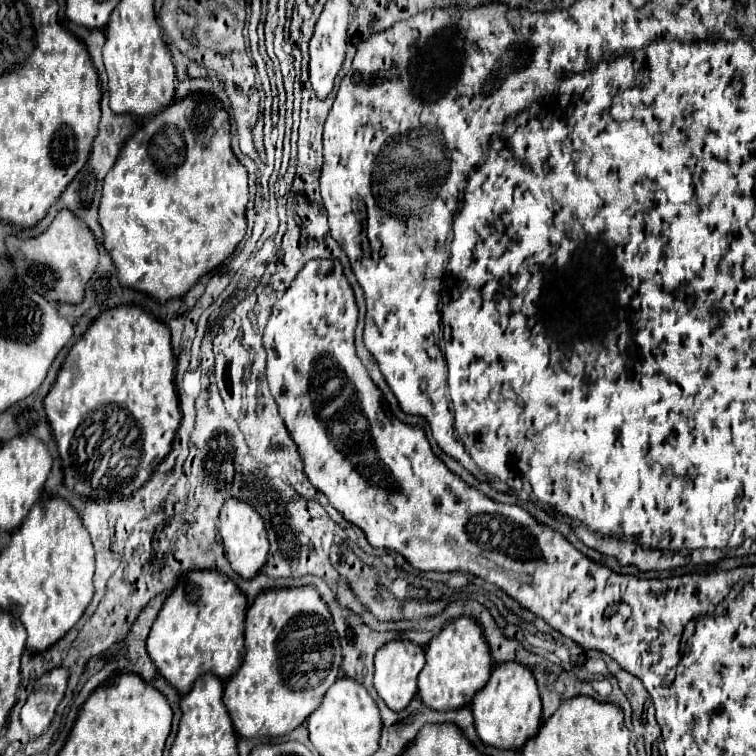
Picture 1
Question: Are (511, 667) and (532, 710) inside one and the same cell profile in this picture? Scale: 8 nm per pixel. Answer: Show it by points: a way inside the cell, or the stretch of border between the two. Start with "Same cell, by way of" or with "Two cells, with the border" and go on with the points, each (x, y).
Same cell, by way of (518, 672), (535, 705)

